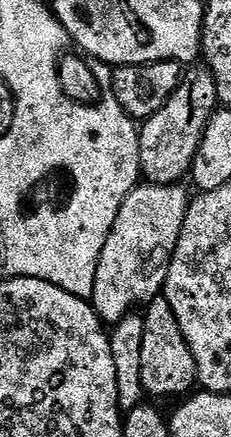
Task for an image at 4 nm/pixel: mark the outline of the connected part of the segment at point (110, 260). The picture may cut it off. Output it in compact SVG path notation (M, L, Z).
M141 183L126 195L122 207L118 211L118 219L114 219L114 227L106 239L106 247L102 247L102 255L98 259L98 271L94 279L94 291L91 295L92 306L104 322L105 326L115 327L137 307L147 306L161 296L164 284L170 271L170 263L174 251L178 247L178 239L182 235L184 220L188 214L190 193L179 185L150 185Z

